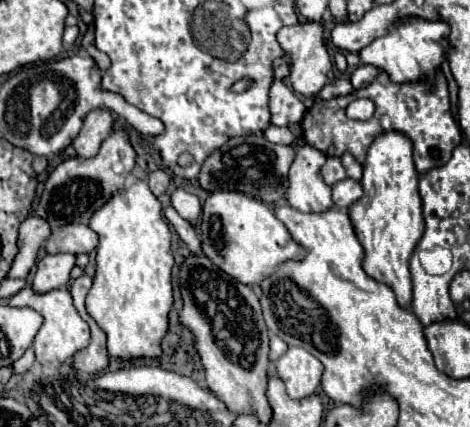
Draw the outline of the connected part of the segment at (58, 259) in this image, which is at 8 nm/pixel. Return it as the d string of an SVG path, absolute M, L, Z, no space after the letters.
M58 253L58 255L46 255L38 263L38 271L32 281L32 291L42 295L52 289L68 287L70 271L74 267L74 255L70 253Z

